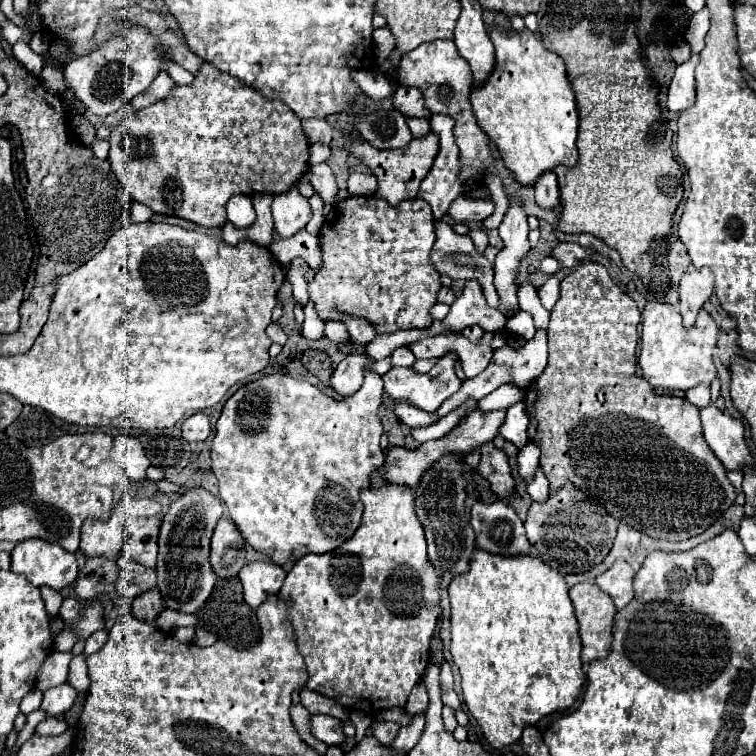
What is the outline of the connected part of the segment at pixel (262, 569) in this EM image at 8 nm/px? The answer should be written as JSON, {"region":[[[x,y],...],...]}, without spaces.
{"region":[[[254,561],[246,563],[238,575],[244,585],[244,601],[250,605],[250,609],[256,611],[270,595],[280,591],[286,571],[274,563]]]}

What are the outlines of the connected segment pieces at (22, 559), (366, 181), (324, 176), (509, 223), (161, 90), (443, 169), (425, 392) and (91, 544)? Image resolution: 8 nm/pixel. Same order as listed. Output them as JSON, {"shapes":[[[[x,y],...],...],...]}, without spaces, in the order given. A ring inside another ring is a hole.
{"shapes":[[[[42,539],[20,541],[12,551],[10,571],[24,575],[36,587],[46,585],[54,591],[68,587],[78,577],[76,557]]],[[[354,171],[348,179],[348,191],[350,195],[372,195],[378,189],[378,181],[372,173],[360,173]]],[[[318,163],[314,167],[310,167],[310,183],[314,187],[314,191],[320,195],[320,199],[330,205],[334,203],[336,195],[338,195],[338,185],[334,175],[330,175],[332,169],[328,167],[328,163]]],[[[514,197],[510,199],[510,209],[508,213],[504,215],[504,221],[500,223],[498,227],[500,231],[500,237],[504,241],[504,247],[502,251],[496,255],[496,261],[494,261],[494,287],[496,287],[496,293],[498,293],[498,309],[506,315],[506,317],[512,317],[516,313],[520,313],[520,305],[518,305],[518,283],[516,283],[516,277],[518,277],[518,271],[520,271],[520,263],[522,259],[528,255],[528,251],[532,249],[530,247],[530,241],[528,241],[528,223],[526,223],[526,213],[524,209],[520,207],[520,201]]],[[[160,73],[146,91],[142,91],[138,97],[134,97],[130,103],[132,107],[138,111],[142,107],[148,107],[152,105],[154,101],[160,101],[164,99],[166,95],[170,95],[170,89],[174,89],[174,81],[170,81],[170,77],[166,73]]],[[[434,115],[430,127],[440,135],[440,153],[420,185],[420,199],[430,203],[436,221],[446,217],[450,203],[458,197],[462,189],[460,179],[460,151],[454,141],[454,119],[446,115]]],[[[446,353],[444,357],[440,357],[440,361],[432,367],[432,371],[430,373],[426,373],[426,375],[420,375],[420,373],[416,373],[416,371],[412,371],[412,369],[390,369],[386,375],[382,375],[382,379],[384,379],[384,389],[386,389],[386,393],[388,395],[392,395],[392,397],[406,397],[412,405],[416,405],[418,409],[422,409],[422,411],[426,411],[426,413],[436,413],[438,411],[438,407],[450,397],[450,395],[454,395],[458,389],[460,389],[460,385],[462,385],[462,381],[456,377],[456,371],[454,371],[454,363],[458,361],[458,357],[456,357],[456,353]]],[[[124,497],[108,521],[94,521],[94,519],[84,521],[80,551],[86,557],[104,557],[112,561],[120,557],[122,547],[126,543],[124,519],[126,519],[128,505],[130,499]]]]}

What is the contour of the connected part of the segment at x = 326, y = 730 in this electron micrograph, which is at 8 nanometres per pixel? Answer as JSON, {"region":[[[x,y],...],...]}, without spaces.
{"region":[[[310,715],[310,733],[326,745],[338,745],[344,741],[342,721],[330,715]]]}

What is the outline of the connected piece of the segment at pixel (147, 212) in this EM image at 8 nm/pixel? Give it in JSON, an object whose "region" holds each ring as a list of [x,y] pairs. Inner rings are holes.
{"region":[[[132,203],[130,209],[130,221],[132,223],[140,223],[140,221],[148,221],[152,217],[152,209],[142,205],[142,203]]]}

